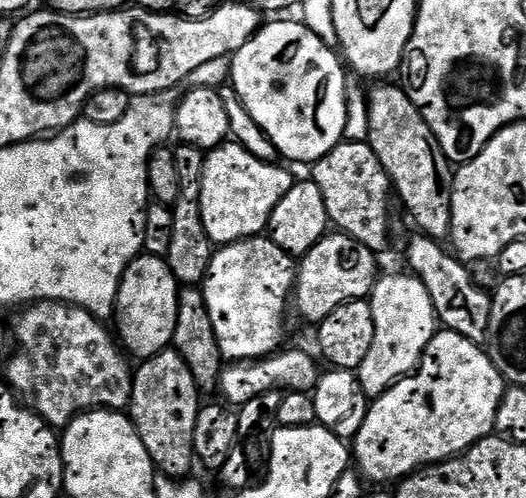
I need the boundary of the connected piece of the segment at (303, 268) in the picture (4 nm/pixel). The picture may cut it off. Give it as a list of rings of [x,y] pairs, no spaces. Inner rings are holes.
[[[324,235],[321,241],[317,241],[317,245],[313,245],[313,249],[309,249],[309,253],[298,260],[293,292],[294,310],[296,307],[300,317],[308,319],[311,325],[318,325],[325,321],[325,317],[329,317],[329,313],[333,313],[333,309],[337,309],[337,305],[367,299],[381,278],[378,261],[375,252],[349,235]]]

